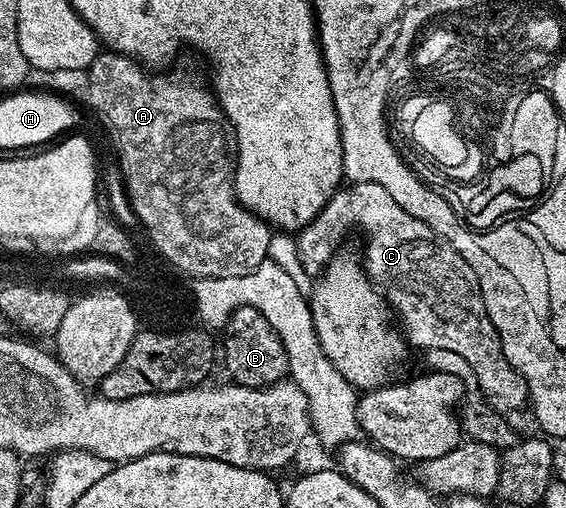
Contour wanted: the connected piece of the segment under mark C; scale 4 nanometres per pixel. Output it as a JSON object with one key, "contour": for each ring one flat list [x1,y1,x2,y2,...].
{"contour":[[363,180,343,185,331,196,328,204,324,204,322,211,303,230,297,231,300,263,307,272,311,276,321,274,331,258,339,253,341,246,338,245,345,240,346,230,352,229,353,226,359,226,363,236,366,237,366,258,364,254,366,275,382,291,404,331,407,343,411,347,419,346,419,351,422,352,434,348,446,348,456,352,462,359,468,360,469,367,476,372,477,381,474,386,477,393,499,414,510,416,513,410,520,409,522,405,525,407,530,393,525,380,508,364,504,356,496,328,492,320,488,320,476,272,466,263,464,256,460,256,460,252,449,246,433,228,408,216,408,212,400,208,397,197,388,193,385,188,380,188,380,184]]}

